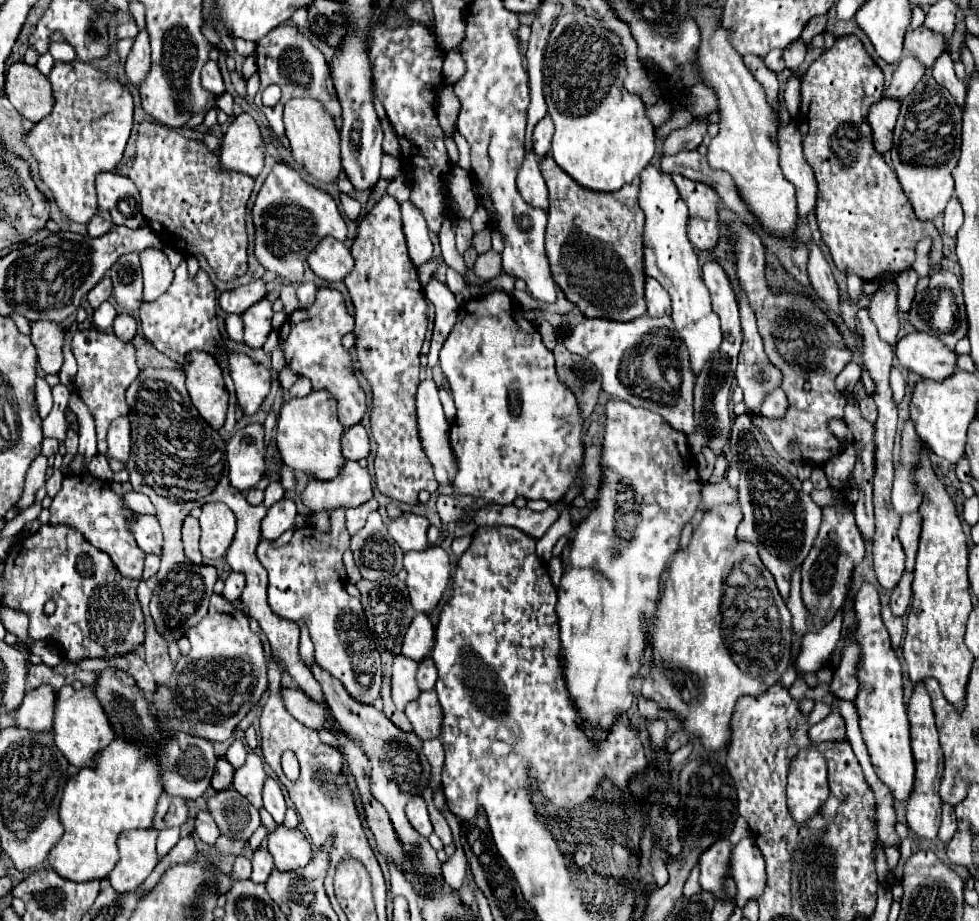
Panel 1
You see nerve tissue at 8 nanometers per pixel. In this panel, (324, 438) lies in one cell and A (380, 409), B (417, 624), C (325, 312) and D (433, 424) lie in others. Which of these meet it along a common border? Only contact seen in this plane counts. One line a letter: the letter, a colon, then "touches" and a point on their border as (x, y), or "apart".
A: apart
B: apart
C: touches (336, 405)
D: apart

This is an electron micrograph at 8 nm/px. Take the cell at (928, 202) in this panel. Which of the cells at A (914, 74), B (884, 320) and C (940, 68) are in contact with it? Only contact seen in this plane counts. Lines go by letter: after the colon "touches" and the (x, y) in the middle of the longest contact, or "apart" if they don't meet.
A: touches (914, 86)
B: apart
C: touches (947, 90)

